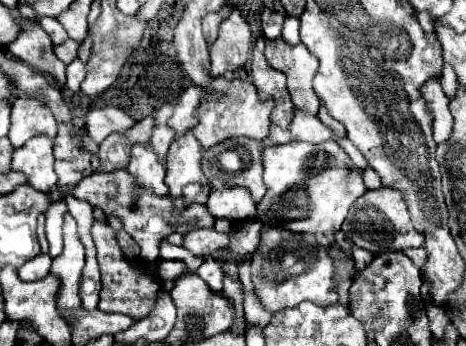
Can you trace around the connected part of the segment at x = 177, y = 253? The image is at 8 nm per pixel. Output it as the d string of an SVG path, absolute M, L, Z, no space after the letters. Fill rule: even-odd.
M161 240L161 258L163 260L183 260L187 266L189 266L189 270L197 270L199 266L201 266L201 262L203 262L203 258L195 258L187 248L181 248L181 246L173 246L173 244L169 244L167 240Z

